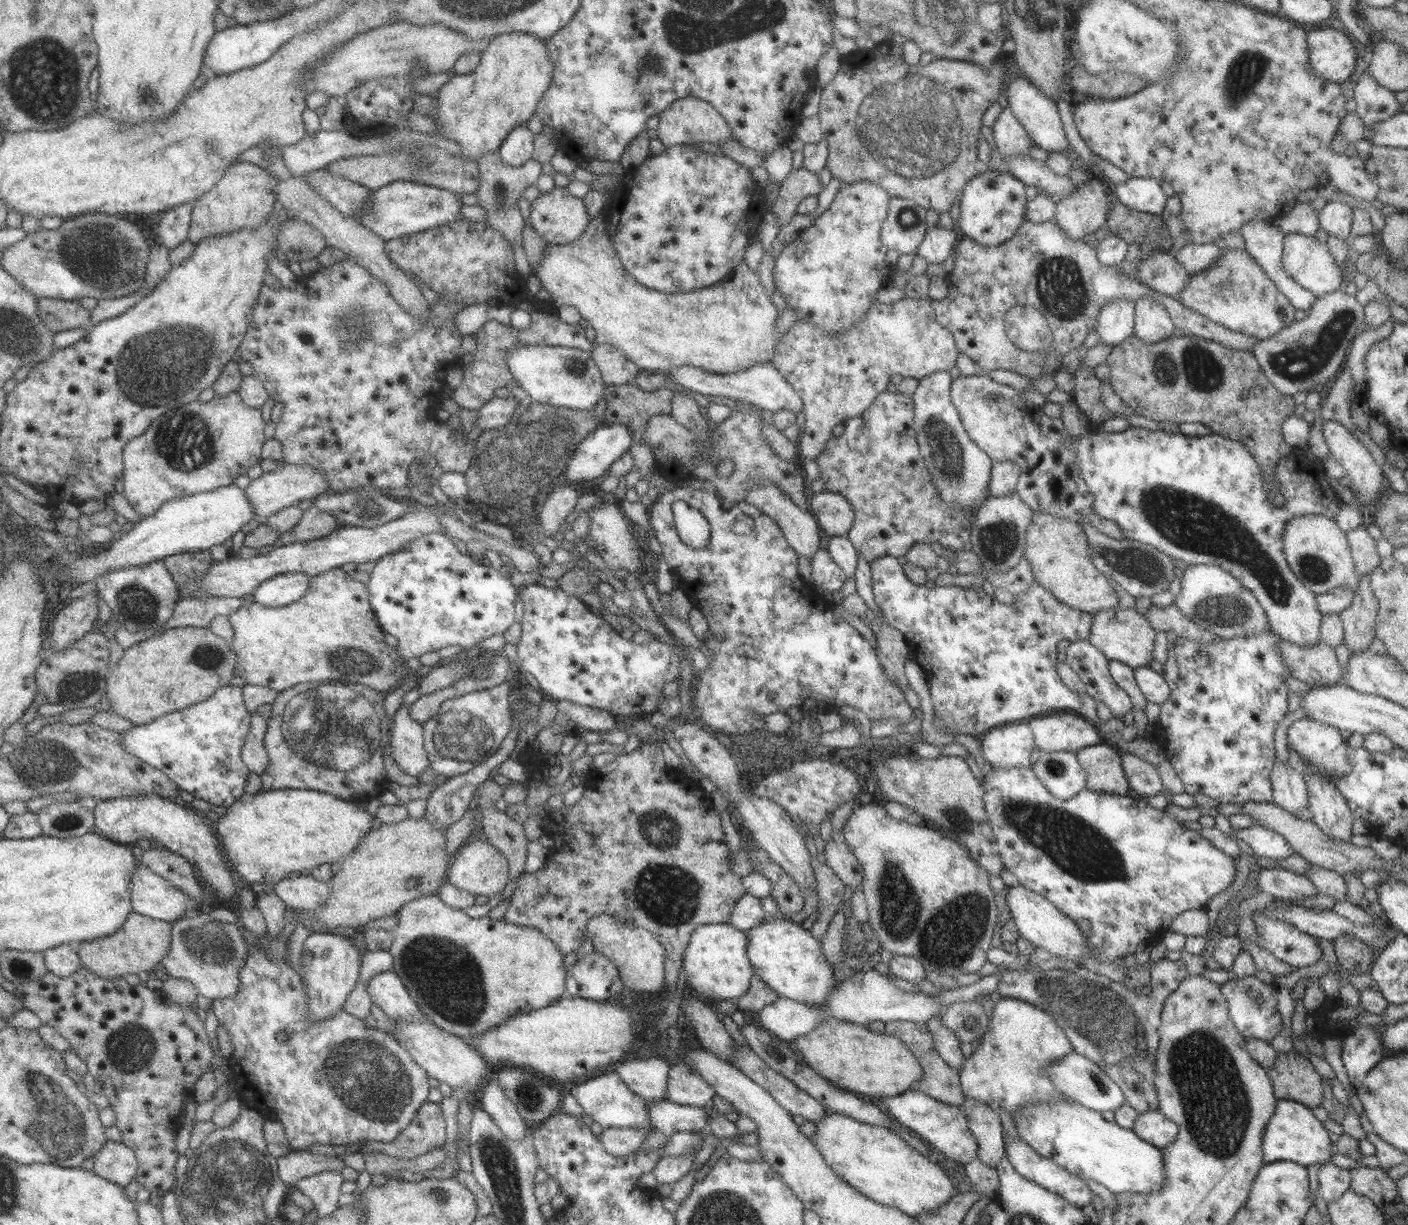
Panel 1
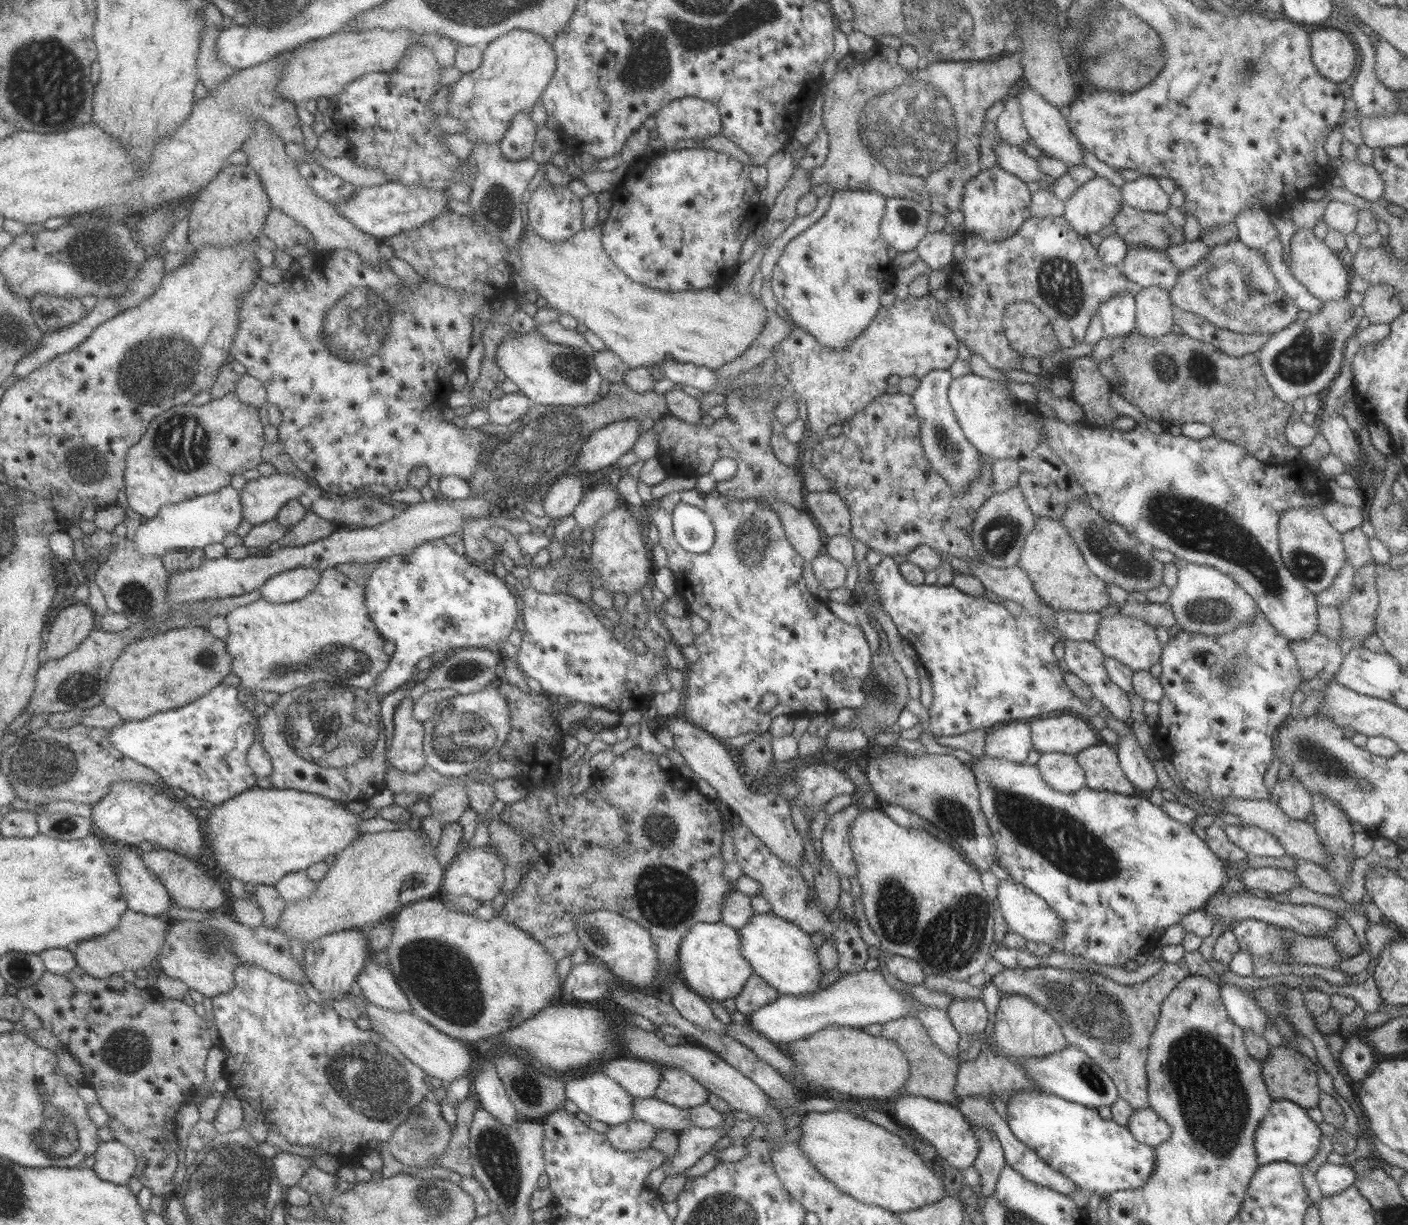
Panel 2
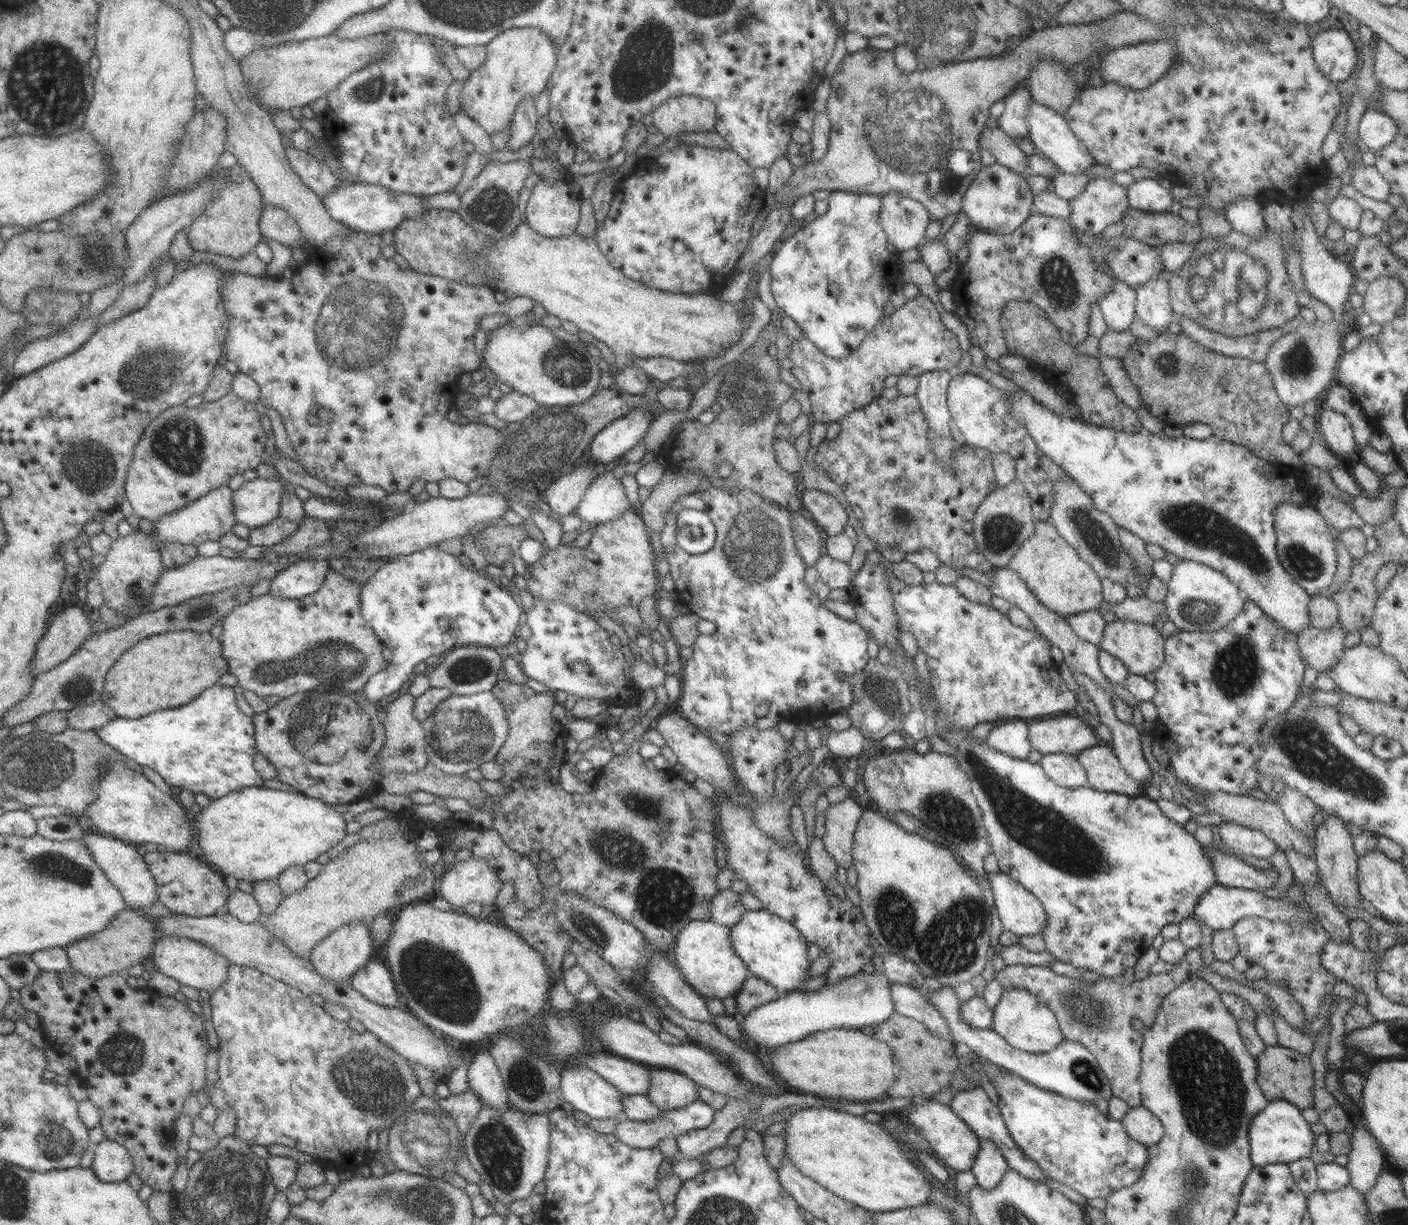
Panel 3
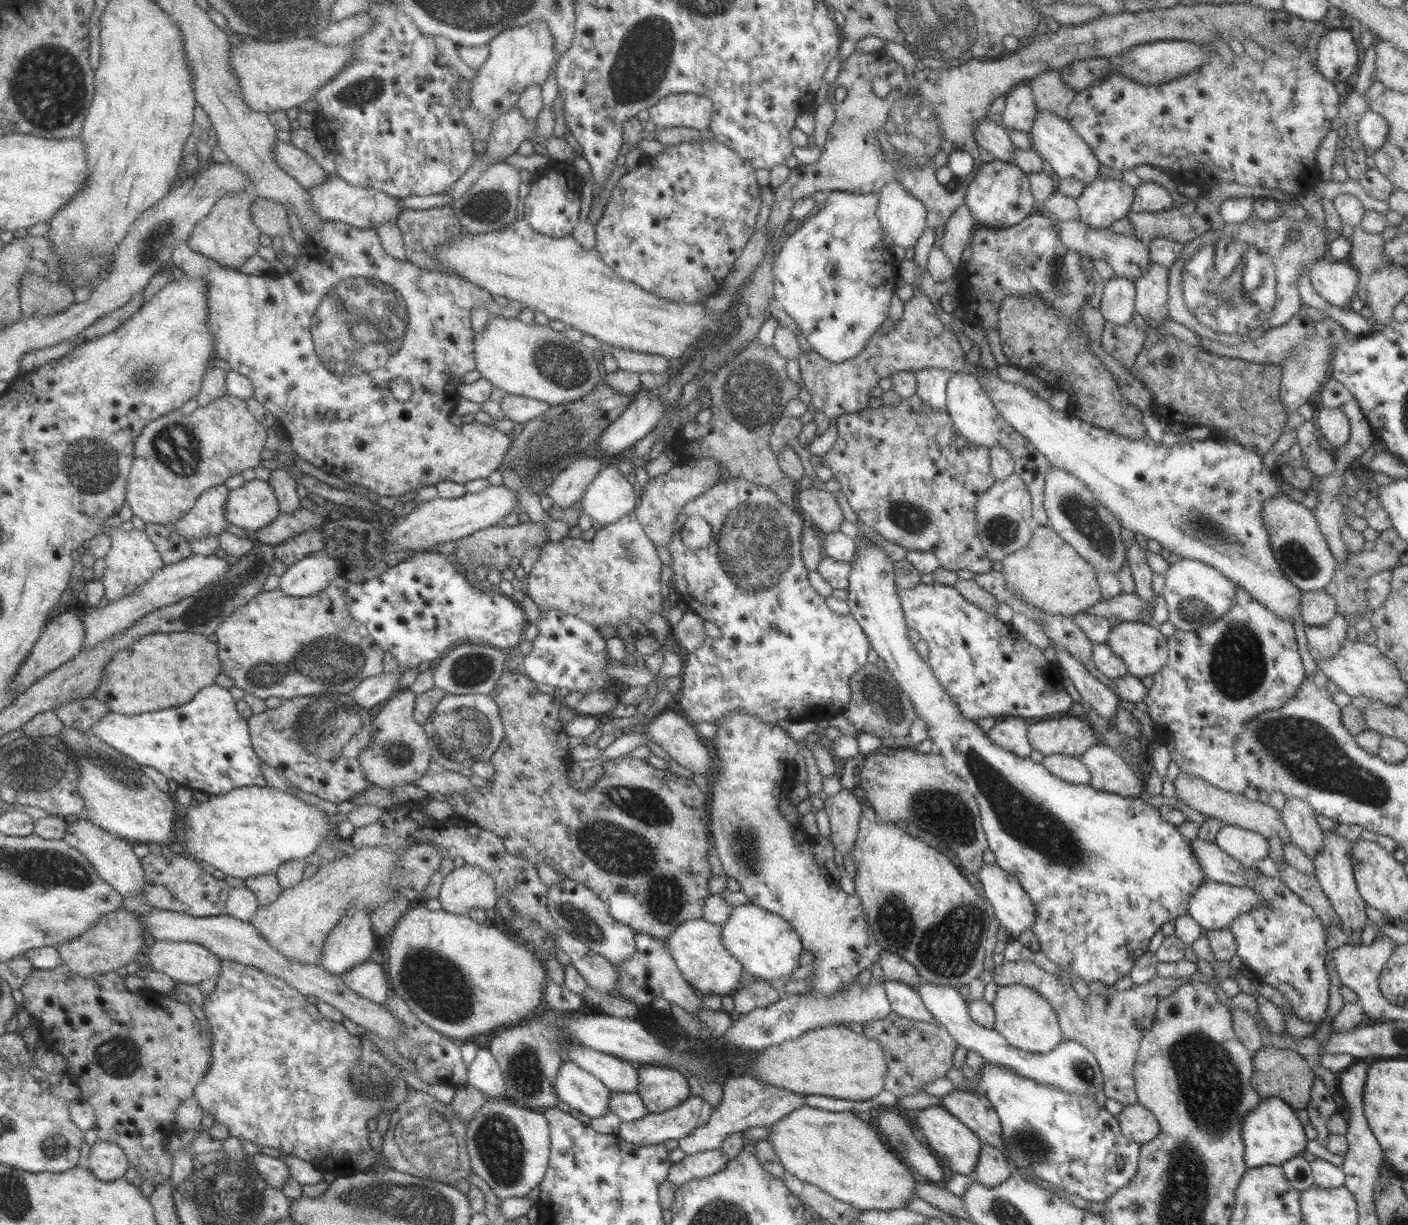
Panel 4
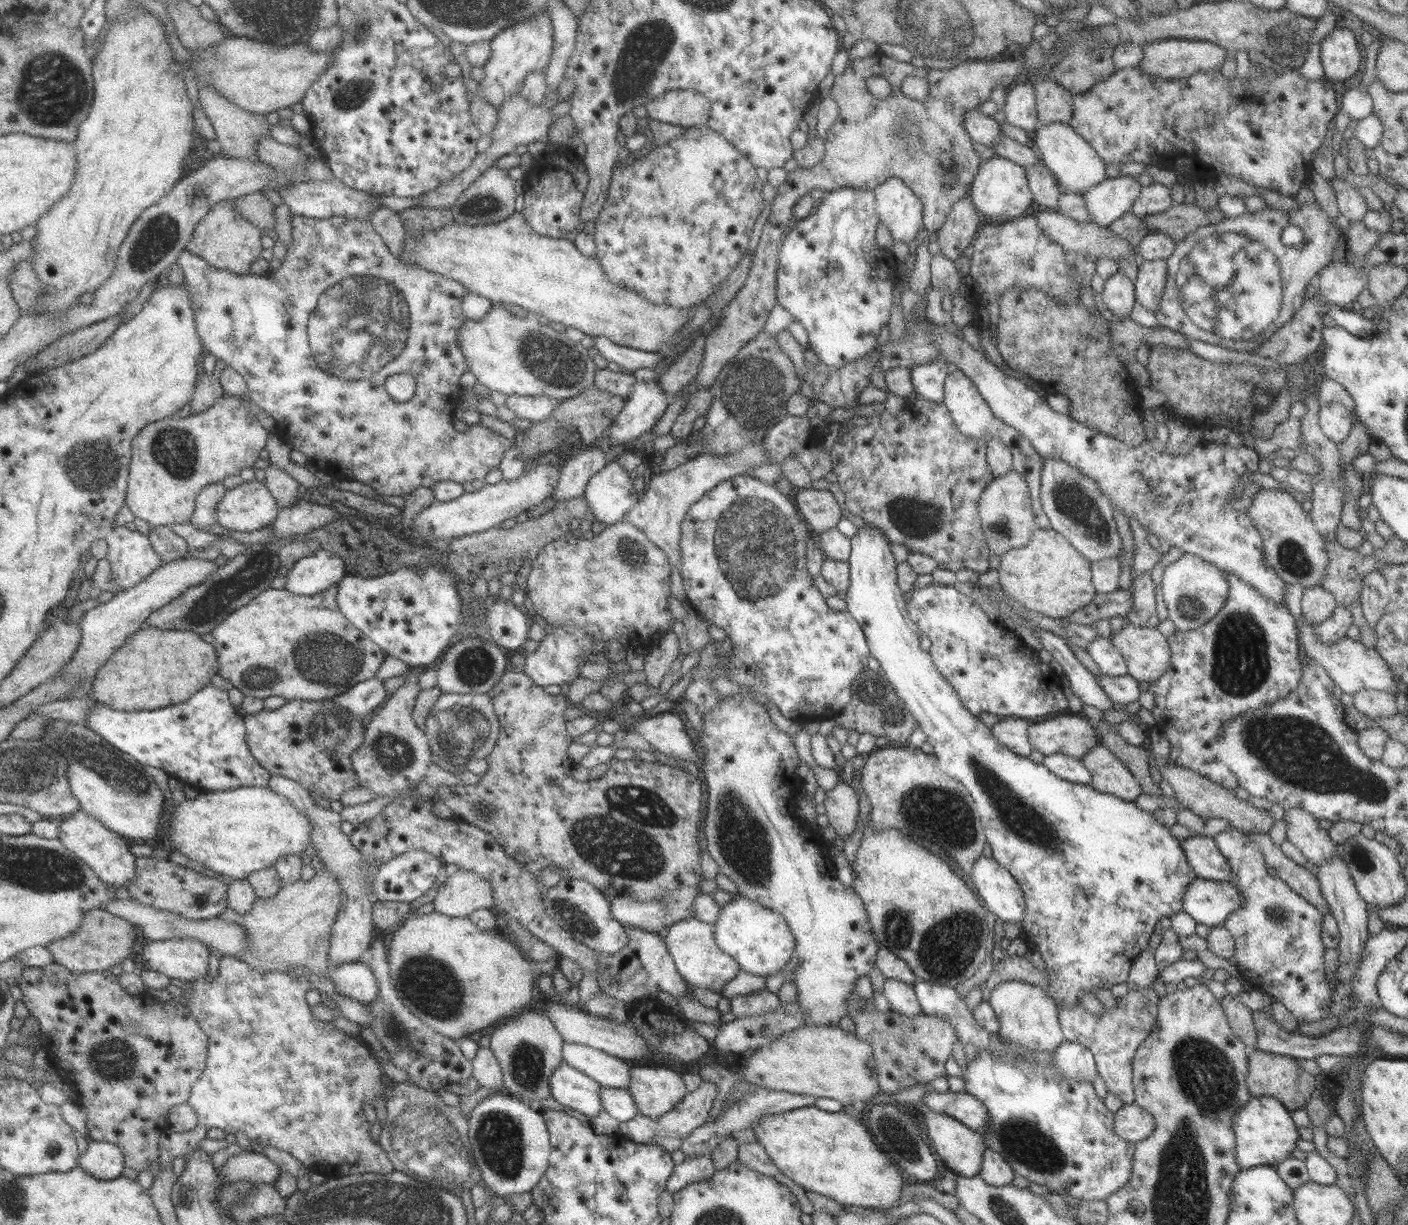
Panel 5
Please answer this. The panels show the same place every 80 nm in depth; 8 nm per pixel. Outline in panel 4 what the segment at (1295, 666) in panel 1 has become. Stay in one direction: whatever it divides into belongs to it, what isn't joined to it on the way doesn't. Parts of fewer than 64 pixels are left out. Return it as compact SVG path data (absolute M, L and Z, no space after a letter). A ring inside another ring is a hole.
M1335 613L1323 626L1305 625L1304 633L1313 660L1331 658L1346 641L1348 620Z

